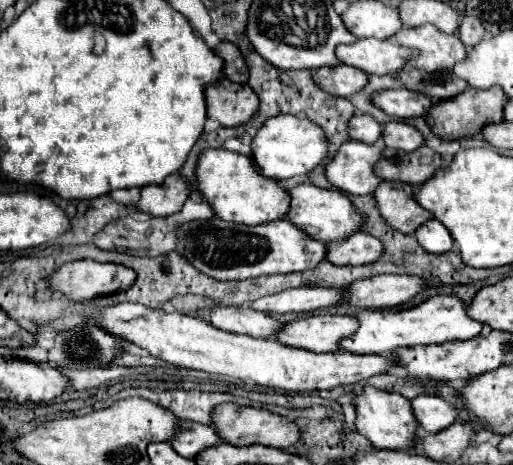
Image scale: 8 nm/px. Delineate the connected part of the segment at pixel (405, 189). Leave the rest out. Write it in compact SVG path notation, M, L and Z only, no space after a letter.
M382 182L376 192L376 204L380 210L382 220L402 234L412 234L420 224L424 224L430 216L412 200L414 188L408 184L396 182Z

